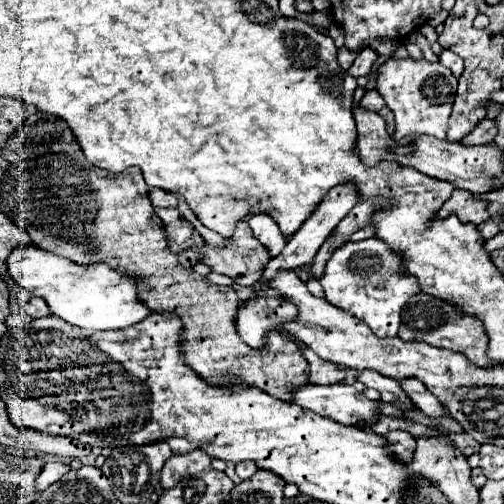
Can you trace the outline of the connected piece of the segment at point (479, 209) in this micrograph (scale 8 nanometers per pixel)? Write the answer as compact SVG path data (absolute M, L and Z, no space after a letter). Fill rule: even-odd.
M454 189L452 197L440 207L438 217L448 217L452 213L456 213L460 221L474 223L474 225L480 225L486 219L490 219L490 215L486 211L486 201L478 201L478 199L470 197L468 191L462 191L462 189Z

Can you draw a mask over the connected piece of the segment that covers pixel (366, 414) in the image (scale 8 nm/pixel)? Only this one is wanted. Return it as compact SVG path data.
M346 383L300 385L292 391L290 403L334 419L342 425L356 425L356 421L372 421L378 417L378 403L370 401L364 393L358 393Z

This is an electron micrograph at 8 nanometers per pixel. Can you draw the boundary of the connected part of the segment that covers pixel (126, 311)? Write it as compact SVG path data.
M22 245L8 257L10 275L30 295L46 299L50 313L84 329L122 329L146 319L152 311L138 299L140 277L120 273L108 263L78 265L36 245Z

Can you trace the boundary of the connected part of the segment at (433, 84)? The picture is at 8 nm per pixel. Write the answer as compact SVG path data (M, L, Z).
M388 59L378 69L376 89L384 97L386 105L392 109L396 119L394 139L414 137L414 135L434 135L446 139L448 117L452 113L452 103L456 95L456 77L450 69L442 67L438 61L428 63L412 59Z

